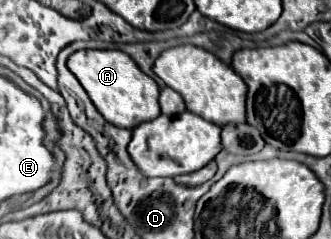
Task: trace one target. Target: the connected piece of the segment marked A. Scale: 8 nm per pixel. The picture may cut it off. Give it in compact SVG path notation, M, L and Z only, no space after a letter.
M75 51L67 59L67 69L77 77L97 111L111 123L123 129L135 129L137 125L151 121L153 117L159 117L159 87L157 83L141 73L131 57L125 57L121 51Z

